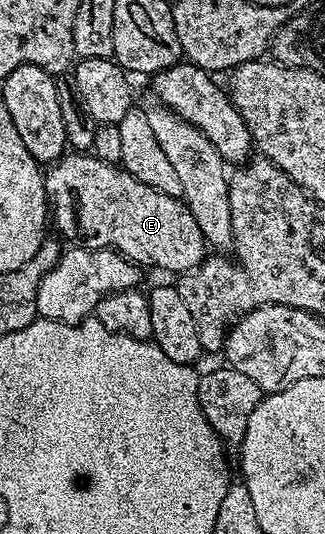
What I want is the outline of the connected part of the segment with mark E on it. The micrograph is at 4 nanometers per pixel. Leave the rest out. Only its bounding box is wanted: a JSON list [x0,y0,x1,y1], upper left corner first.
[44,154,208,274]

